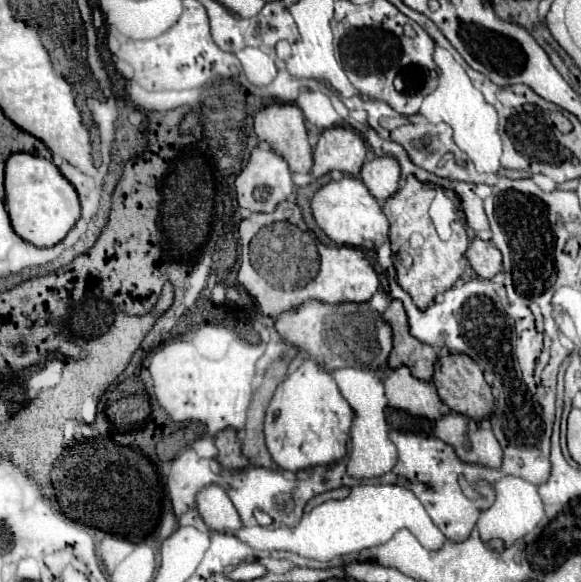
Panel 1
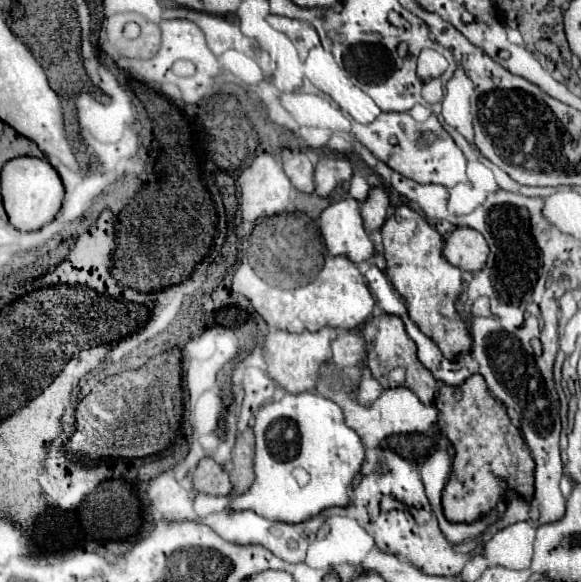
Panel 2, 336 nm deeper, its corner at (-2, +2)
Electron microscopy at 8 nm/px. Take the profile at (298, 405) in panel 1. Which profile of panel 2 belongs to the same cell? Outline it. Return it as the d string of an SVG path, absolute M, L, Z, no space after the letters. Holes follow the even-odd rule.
M286 393L280 401L266 403L258 411L256 421L254 421L254 435L256 435L256 457L254 457L256 481L246 493L230 497L228 507L232 511L250 509L270 521L302 523L302 521L316 517L324 509L350 505L350 489L352 489L354 477L362 469L364 445L360 437L356 435L356 431L352 431L344 423L342 409L334 401L318 393L298 393L298 395ZM296 469L304 469L310 475L310 481L306 485L298 483Z

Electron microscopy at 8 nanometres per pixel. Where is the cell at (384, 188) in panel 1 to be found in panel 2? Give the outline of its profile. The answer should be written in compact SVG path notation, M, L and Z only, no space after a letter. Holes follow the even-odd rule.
M372 189L370 197L366 203L362 203L362 221L368 233L378 231L382 227L382 223L386 221L386 213L388 213L390 201L384 189Z

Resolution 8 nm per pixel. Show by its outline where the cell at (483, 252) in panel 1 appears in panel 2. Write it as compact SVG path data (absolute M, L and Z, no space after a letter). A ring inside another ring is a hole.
M456 227L444 241L444 257L462 271L480 271L486 265L488 245L472 227Z

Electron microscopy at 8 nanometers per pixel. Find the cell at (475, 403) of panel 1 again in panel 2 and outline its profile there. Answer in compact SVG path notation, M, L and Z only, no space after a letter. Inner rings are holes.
M472 375L464 385L450 387L444 385L440 395L436 397L436 407L440 411L438 415L438 427L440 433L452 443L454 447L454 459L452 459L452 473L448 477L448 483L442 491L442 509L450 523L474 523L492 509L496 509L498 501L502 501L510 491L532 499L534 497L534 461L530 455L528 445L524 443L518 427L512 425L506 409L502 403L494 399L494 395L488 391L486 381L482 375Z

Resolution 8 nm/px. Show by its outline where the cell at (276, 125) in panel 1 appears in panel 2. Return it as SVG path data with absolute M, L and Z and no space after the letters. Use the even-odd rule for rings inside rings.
M284 149L282 151L282 165L284 171L290 179L290 183L302 191L302 193L312 193L314 191L314 167L306 153L294 153Z

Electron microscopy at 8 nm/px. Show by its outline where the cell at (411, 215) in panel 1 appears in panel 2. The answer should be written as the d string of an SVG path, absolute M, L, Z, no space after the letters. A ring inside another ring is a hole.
M400 205L386 219L382 227L384 239L384 257L386 257L386 275L390 277L396 291L406 299L410 319L418 329L428 335L444 353L446 359L454 361L462 353L472 349L472 335L466 321L456 311L456 299L462 293L460 269L450 265L442 255L442 237L438 231L428 225L428 221L408 205Z

